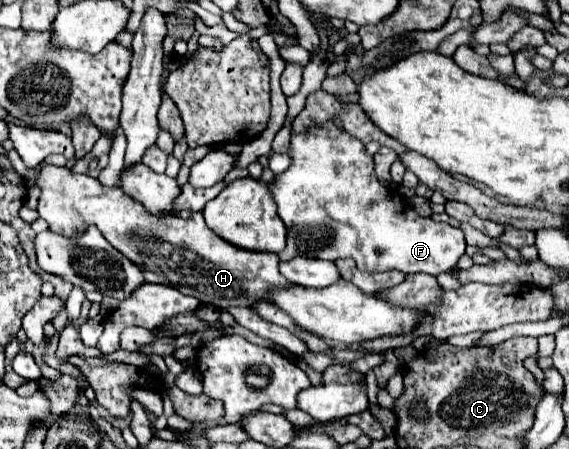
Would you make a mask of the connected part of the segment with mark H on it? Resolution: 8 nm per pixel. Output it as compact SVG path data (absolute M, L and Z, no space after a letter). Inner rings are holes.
M42 166L42 172L36 180L24 180L26 188L40 186L40 202L38 212L40 218L44 218L50 224L50 230L56 234L78 234L78 230L84 230L86 226L98 226L102 236L120 250L126 258L130 258L134 264L138 264L144 272L146 282L152 284L164 284L174 286L182 294L198 298L202 304L212 304L216 308L230 308L230 306L246 306L252 308L260 300L270 300L268 292L274 288L290 288L292 282L286 282L278 270L278 256L270 252L250 252L236 248L228 244L226 240L218 238L204 222L204 216L200 212L194 212L188 220L182 220L180 216L170 218L158 218L146 212L146 208L140 202L134 202L134 198L126 196L118 188L104 188L96 178L90 178L86 174L72 174L70 168L58 168L58 166Z

